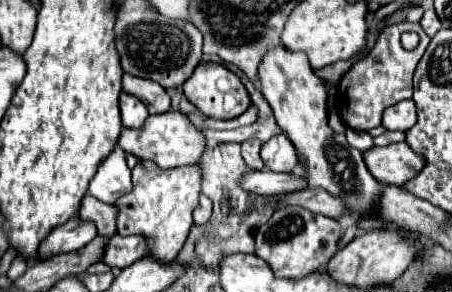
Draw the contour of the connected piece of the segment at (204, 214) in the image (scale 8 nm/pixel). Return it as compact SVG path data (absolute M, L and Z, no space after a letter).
M200 194L200 202L198 202L196 210L194 210L194 224L206 224L208 218L210 218L210 210L212 210L210 198Z

